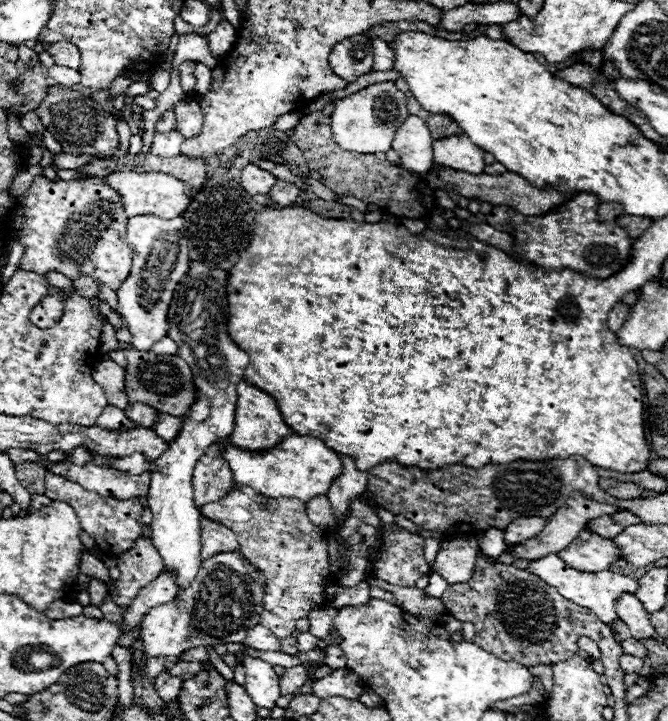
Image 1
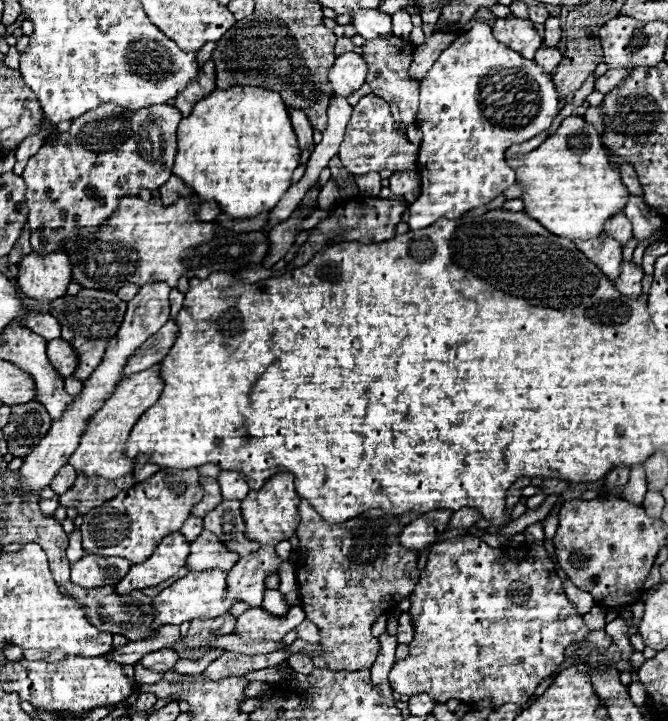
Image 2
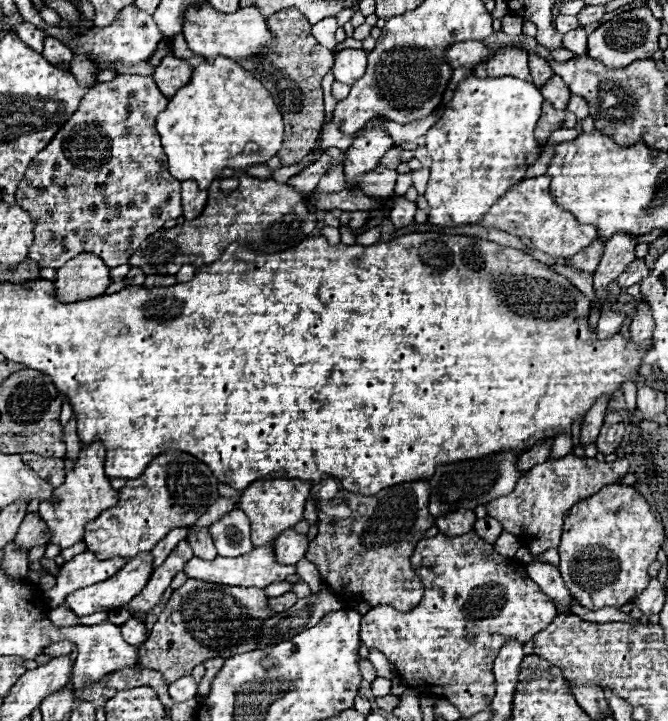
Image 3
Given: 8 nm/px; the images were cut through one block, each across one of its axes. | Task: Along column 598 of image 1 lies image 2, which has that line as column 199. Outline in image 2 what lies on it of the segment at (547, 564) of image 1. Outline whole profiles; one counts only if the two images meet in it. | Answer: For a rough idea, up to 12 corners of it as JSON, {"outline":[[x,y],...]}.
{"outline":[[222,570],[190,572],[152,598],[154,626],[222,616]]}

